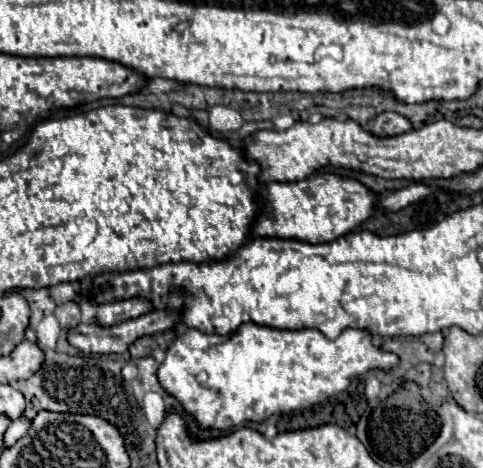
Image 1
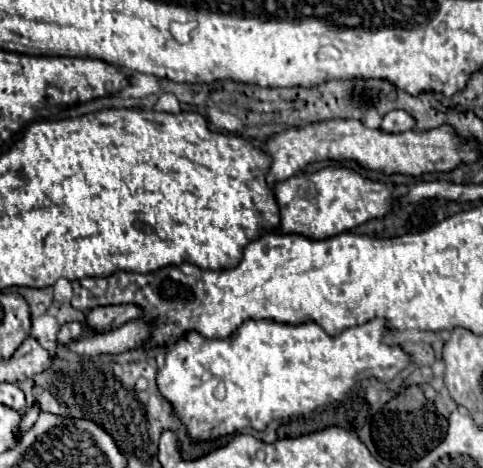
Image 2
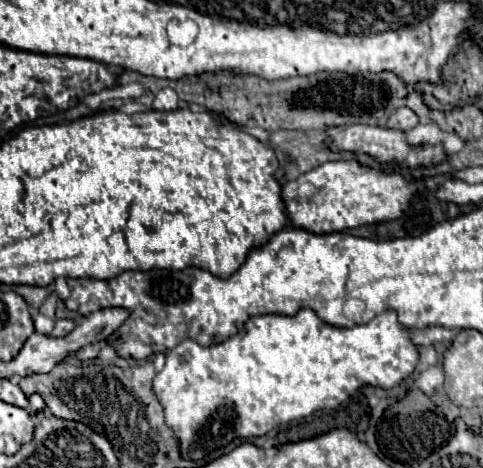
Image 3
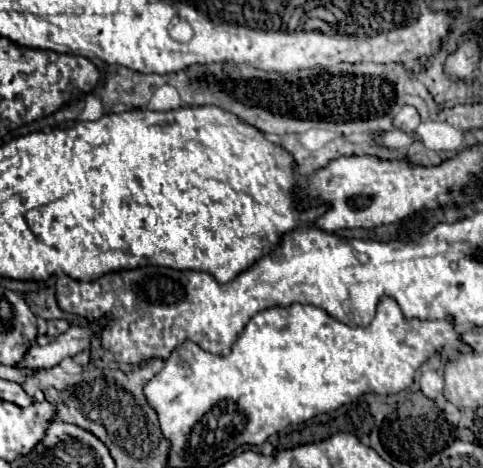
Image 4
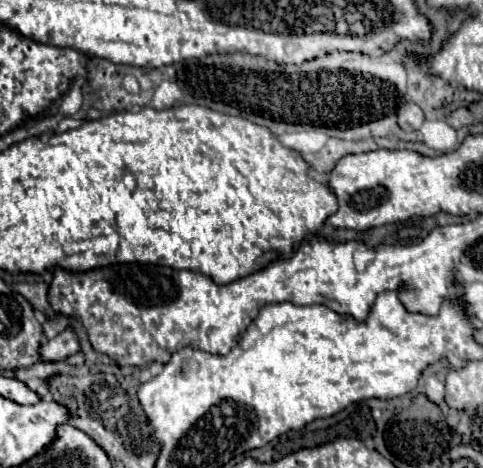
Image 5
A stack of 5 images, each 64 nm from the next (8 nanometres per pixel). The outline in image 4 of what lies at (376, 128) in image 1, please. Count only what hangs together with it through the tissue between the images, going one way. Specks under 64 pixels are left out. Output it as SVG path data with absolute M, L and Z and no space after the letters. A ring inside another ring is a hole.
M402 106L400 112L394 116L394 126L404 132L414 132L420 122L420 114L414 106Z

